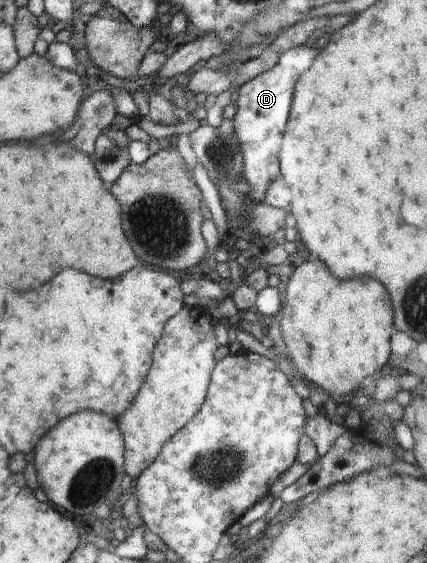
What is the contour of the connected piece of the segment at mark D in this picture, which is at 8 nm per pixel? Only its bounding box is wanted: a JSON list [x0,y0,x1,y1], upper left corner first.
[232,45,318,203]

